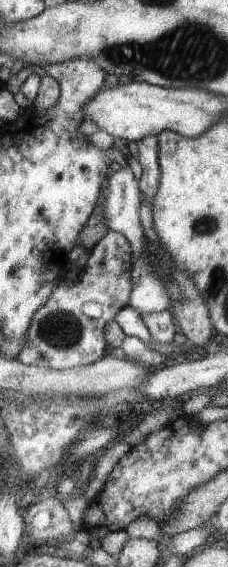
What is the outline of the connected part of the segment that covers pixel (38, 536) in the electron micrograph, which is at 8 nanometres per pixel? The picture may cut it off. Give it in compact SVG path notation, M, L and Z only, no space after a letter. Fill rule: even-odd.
M60 496L38 501L23 514L24 532L34 547L50 548L60 536L74 536L68 511L59 502Z

